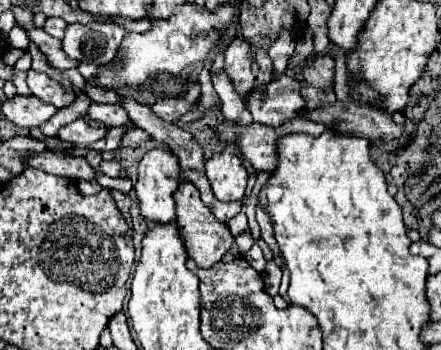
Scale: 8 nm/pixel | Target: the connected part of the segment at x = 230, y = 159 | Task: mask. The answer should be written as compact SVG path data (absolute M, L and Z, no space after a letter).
M222 151L206 163L206 175L218 201L240 201L244 197L248 171L234 151Z

